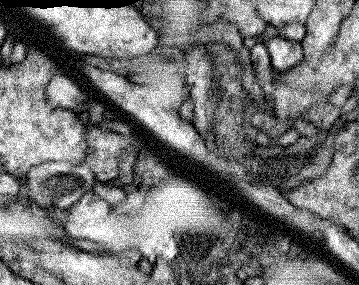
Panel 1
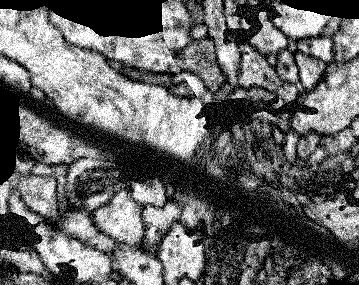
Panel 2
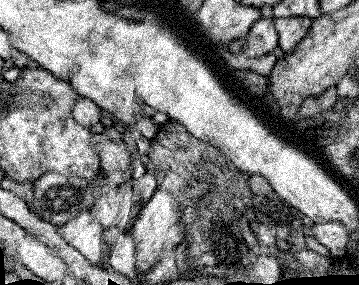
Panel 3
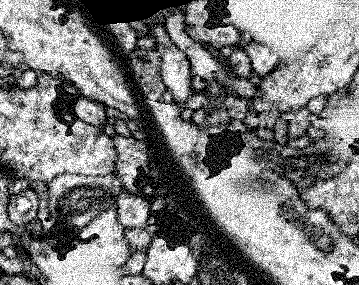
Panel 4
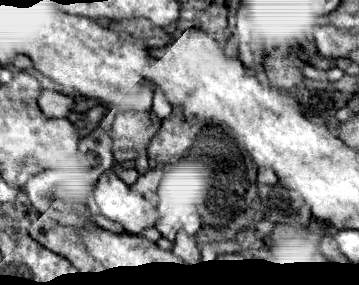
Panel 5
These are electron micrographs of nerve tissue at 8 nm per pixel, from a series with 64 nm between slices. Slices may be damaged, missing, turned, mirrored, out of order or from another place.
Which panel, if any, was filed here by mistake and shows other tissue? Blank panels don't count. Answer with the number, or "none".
none

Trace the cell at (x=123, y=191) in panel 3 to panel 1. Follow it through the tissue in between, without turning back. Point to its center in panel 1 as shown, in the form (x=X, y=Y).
(x=114, y=195)

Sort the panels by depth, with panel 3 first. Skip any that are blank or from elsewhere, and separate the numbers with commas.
3, 2, 4, 1, 5

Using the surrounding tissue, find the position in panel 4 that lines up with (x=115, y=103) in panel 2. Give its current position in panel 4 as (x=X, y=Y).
(x=88, y=59)

